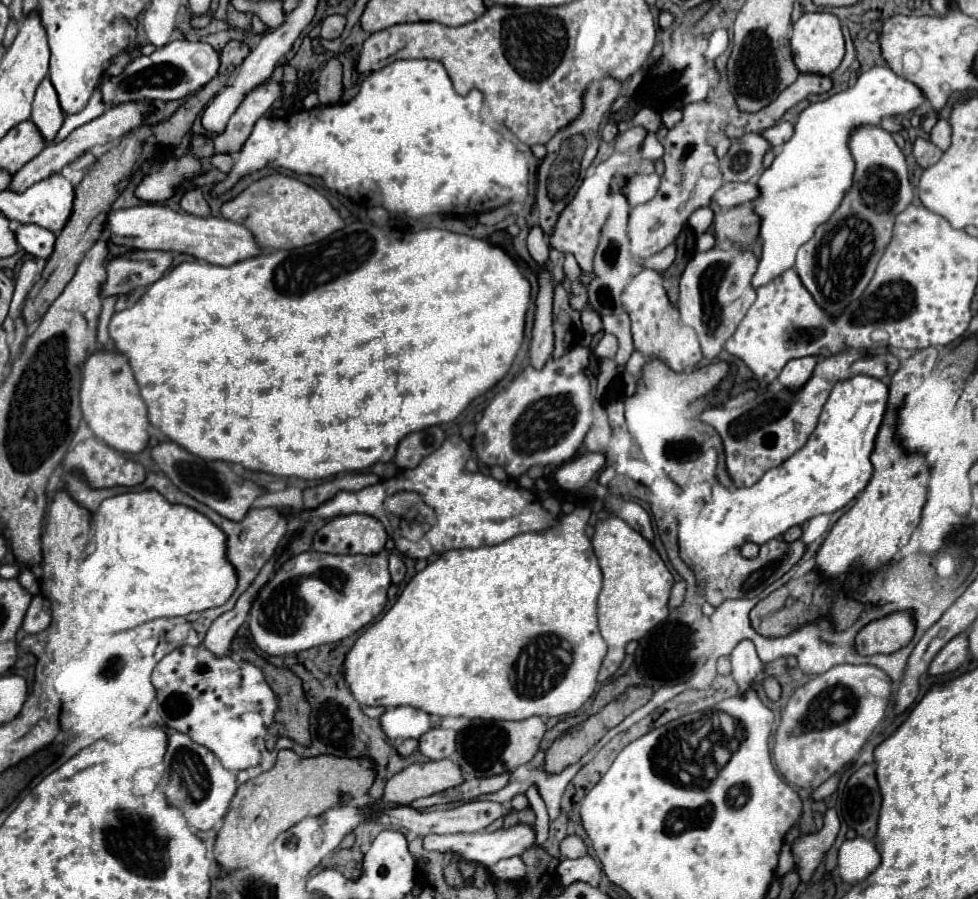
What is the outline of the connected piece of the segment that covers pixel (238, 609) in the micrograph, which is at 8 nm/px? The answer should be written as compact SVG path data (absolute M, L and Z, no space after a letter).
M270 560L270 562L260 570L260 574L258 574L256 580L252 582L252 586L238 598L236 606L234 606L230 612L218 616L218 618L212 622L212 626L208 628L206 638L204 638L204 642L202 642L204 648L208 648L210 652L216 652L216 656L226 656L226 654L230 654L230 642L232 642L236 630L238 630L238 628L242 626L242 622L248 618L248 608L250 608L252 600L256 598L256 592L268 582L268 576L270 576L270 572L272 572L272 566L274 566L274 560Z

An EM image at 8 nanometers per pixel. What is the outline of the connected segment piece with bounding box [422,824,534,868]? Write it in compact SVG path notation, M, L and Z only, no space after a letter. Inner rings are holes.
M518 824L510 830L496 830L496 832L474 832L474 834L448 834L448 836L438 836L438 834L428 834L422 836L424 848L434 850L440 854L458 854L466 862L478 862L488 868L492 868L498 860L520 856L524 850L528 850L534 844L534 830L530 826Z

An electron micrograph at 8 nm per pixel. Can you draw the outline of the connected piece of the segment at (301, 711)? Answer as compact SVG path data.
M234 638L232 650L234 650L242 660L246 660L246 662L250 662L250 664L256 664L260 670L264 670L270 688L272 688L274 694L278 696L278 702L280 702L280 704L278 704L278 712L276 712L276 718L274 718L272 734L274 734L274 736L286 736L286 738L292 738L294 742L298 742L300 746L308 746L308 744L310 744L310 730L308 730L310 708L308 708L308 702L304 700L304 690L302 690L300 678L294 676L290 670L274 670L274 668L272 668L270 664L266 664L260 656L256 656L254 650L248 648L248 640L246 640L246 638Z

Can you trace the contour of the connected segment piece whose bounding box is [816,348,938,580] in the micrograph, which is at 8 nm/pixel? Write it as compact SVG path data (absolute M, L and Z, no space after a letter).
M936 348L916 350L908 360L902 360L900 368L890 378L890 402L876 436L876 444L870 456L872 462L872 478L868 486L860 492L856 502L850 510L846 510L840 520L834 524L826 540L822 542L820 550L816 552L816 572L822 580L832 580L854 566L864 570L878 570L880 566L888 564L894 554L910 540L912 530L918 526L926 496L926 482L928 482L928 466L924 464L924 456L920 454L906 454L904 448L896 442L896 408L900 408L904 396L924 380L936 364L938 352Z

